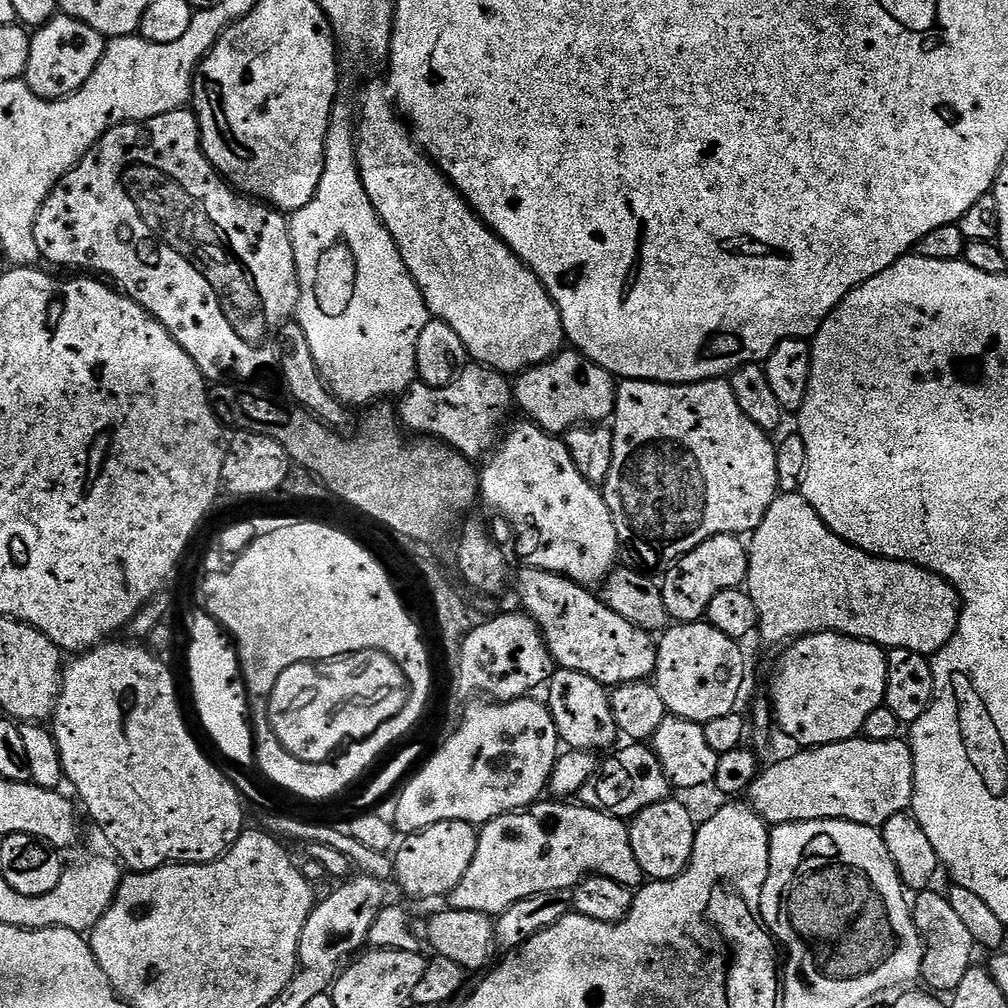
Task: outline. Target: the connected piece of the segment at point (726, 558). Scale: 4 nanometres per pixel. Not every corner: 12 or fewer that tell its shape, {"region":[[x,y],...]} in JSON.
{"region":[[739,535],[711,536],[663,573],[669,621],[705,619],[748,579]]}

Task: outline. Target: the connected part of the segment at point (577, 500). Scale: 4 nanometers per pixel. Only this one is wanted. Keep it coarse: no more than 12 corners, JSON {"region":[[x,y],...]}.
{"region":[[505,431],[479,499],[527,567],[603,585],[618,530],[559,435]]}

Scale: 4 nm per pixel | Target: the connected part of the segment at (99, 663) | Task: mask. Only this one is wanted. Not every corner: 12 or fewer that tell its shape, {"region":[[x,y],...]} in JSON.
{"region":[[97,644],[50,731],[125,869],[219,860],[242,796],[161,657]]}

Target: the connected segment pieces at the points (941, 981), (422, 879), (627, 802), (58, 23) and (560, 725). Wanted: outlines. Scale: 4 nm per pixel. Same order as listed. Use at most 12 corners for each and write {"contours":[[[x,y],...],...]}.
{"contours":[[[947,895],[911,905],[933,993],[951,994],[974,966],[970,933]],[[438,822],[405,835],[395,883],[447,897],[474,862],[473,825]],[[651,747],[603,761],[578,800],[631,818],[673,795]],[[72,16],[31,37],[22,79],[43,100],[73,96],[105,37]],[[553,671],[546,703],[569,749],[600,754],[618,733],[605,685]]]}

